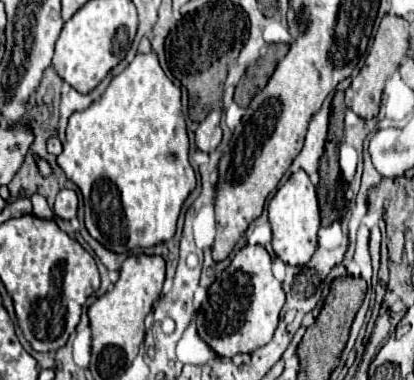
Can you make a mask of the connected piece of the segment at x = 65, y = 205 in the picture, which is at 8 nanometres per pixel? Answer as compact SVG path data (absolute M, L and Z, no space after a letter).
M62 189L56 195L56 203L54 203L54 217L58 219L66 219L70 221L72 217L76 217L78 211L78 197L72 189Z

